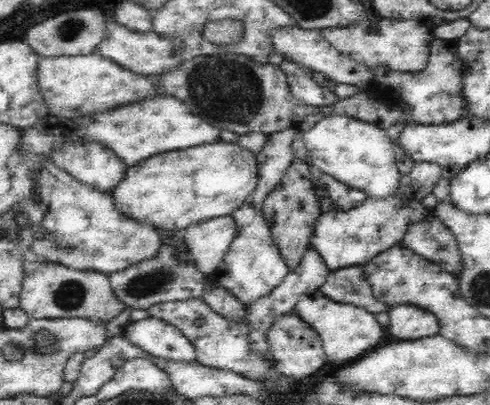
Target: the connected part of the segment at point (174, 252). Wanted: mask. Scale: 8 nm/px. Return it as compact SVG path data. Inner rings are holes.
M176 237L162 239L158 248L150 255L137 260L122 272L109 275L116 295L135 309L145 309L159 302L182 302L190 298L201 298L205 290L205 275L195 265L183 241Z

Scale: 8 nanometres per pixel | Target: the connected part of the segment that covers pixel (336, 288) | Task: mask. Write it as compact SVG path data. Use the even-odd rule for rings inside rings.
M356 263L329 269L320 289L336 301L355 304L369 313L386 310L388 306L383 306L374 298L364 266L365 263Z

